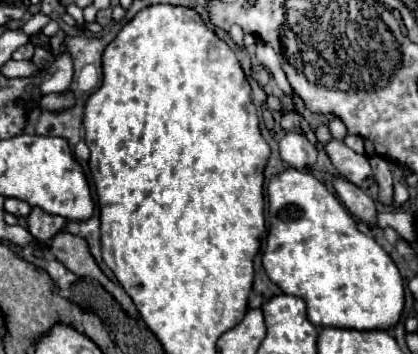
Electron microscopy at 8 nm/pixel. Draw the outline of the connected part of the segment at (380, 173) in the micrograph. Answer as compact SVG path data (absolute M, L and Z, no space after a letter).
M371 156L369 162L375 172L375 180L379 184L379 202L383 206L391 206L393 204L393 176L389 170L389 162L379 156Z

